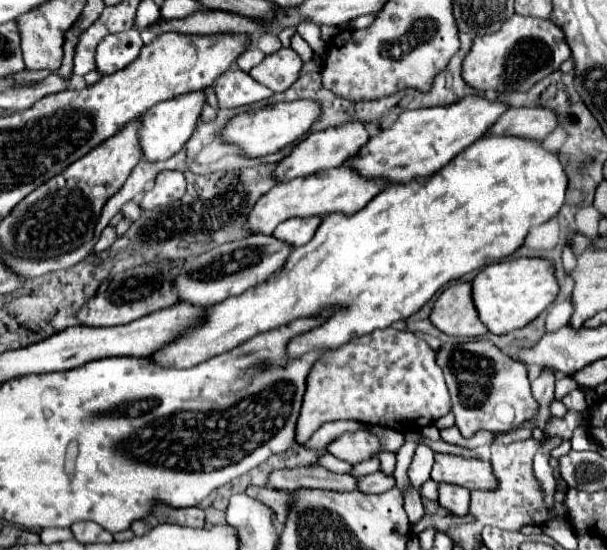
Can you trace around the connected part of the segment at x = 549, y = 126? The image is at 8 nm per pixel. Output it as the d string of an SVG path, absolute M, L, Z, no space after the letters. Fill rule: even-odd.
M507 109L485 135L505 135L543 141L557 127L557 119L549 109Z

